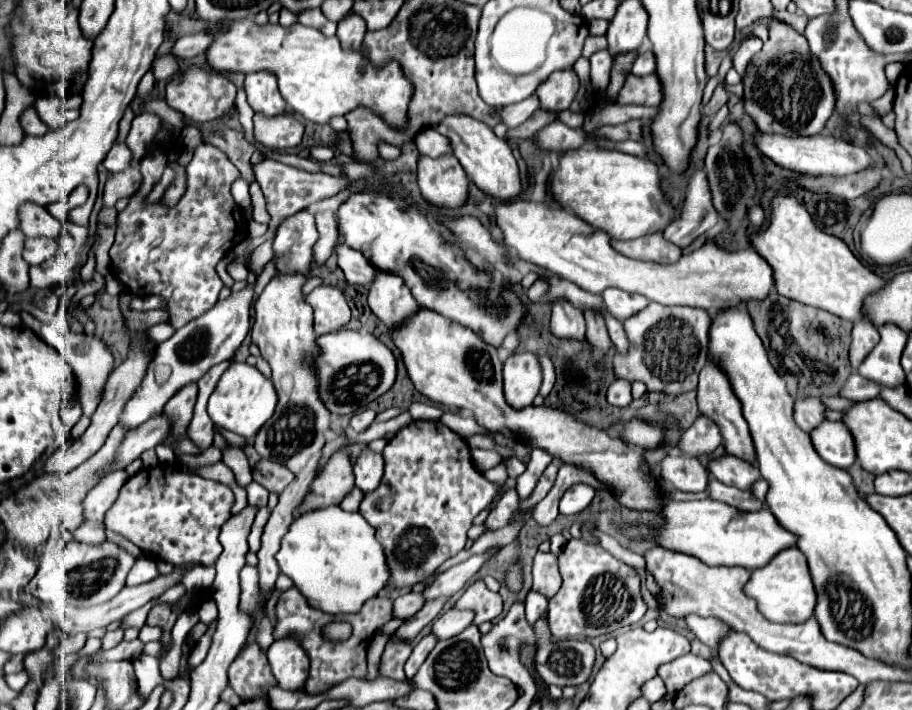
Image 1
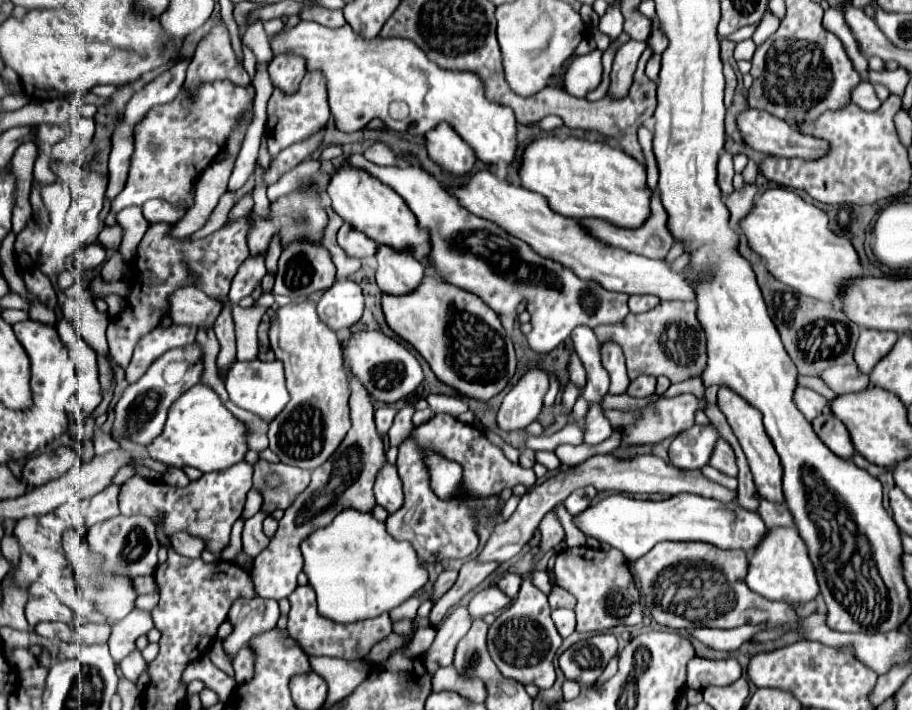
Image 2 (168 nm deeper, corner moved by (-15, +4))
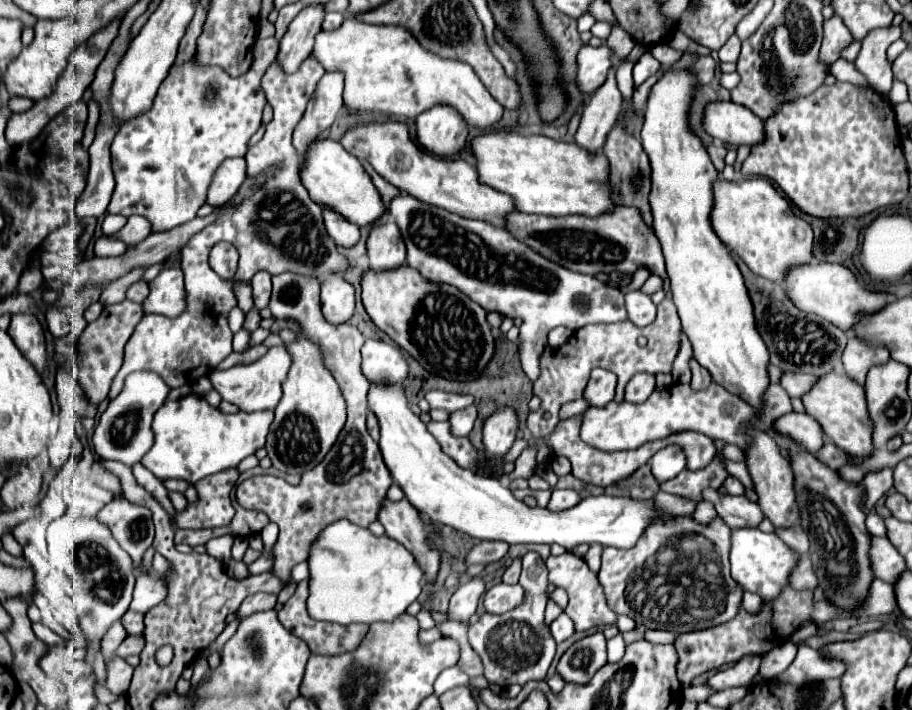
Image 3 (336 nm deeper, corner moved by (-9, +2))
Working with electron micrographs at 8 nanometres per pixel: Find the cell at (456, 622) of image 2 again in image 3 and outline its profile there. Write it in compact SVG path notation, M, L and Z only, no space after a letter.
M479 576L463 582L457 588L457 592L451 596L449 610L447 610L449 620L467 622L475 614L479 598L483 596L483 592L485 592L485 584L483 584L483 580Z

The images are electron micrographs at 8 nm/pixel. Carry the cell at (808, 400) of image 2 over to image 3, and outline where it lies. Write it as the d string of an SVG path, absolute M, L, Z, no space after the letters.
M771 366L769 372L771 372L771 388L765 394L765 408L759 418L757 418L757 412L751 406L747 406L739 396L727 392L723 386L715 382L711 382L707 390L693 390L691 386L673 384L669 388L655 390L643 404L613 400L603 408L589 408L583 414L581 440L593 448L599 448L605 452L617 452L617 450L633 450L645 442L653 442L659 438L663 440L683 430L695 430L709 438L721 438L727 444L745 446L749 444L749 438L743 436L741 432L741 424L745 424L745 420L753 422L759 430L765 432L775 418L793 412L789 394L783 390L783 386L777 384L777 366Z

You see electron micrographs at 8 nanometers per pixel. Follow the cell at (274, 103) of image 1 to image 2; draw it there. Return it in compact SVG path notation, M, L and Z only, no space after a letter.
M293 52L279 54L269 64L269 76L273 80L273 86L279 86L289 94L293 94L299 88L299 82L303 80L305 74L307 74L305 58Z

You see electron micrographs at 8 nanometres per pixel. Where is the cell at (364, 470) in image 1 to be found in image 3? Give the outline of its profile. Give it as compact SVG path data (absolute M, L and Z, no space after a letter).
M381 500L381 512L377 520L385 526L385 534L393 540L401 542L419 562L425 572L425 580L433 582L439 570L439 552L431 550L427 544L427 532L423 530L423 522L419 520L417 508L409 504L409 500Z

